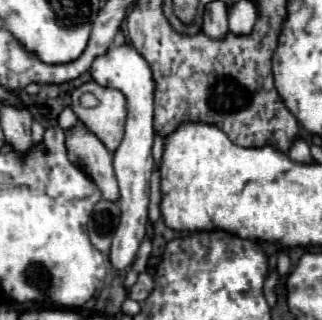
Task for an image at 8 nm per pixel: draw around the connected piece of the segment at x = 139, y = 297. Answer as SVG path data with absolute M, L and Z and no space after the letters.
M140 272L136 284L132 286L132 300L144 302L152 292L152 276L148 272Z

